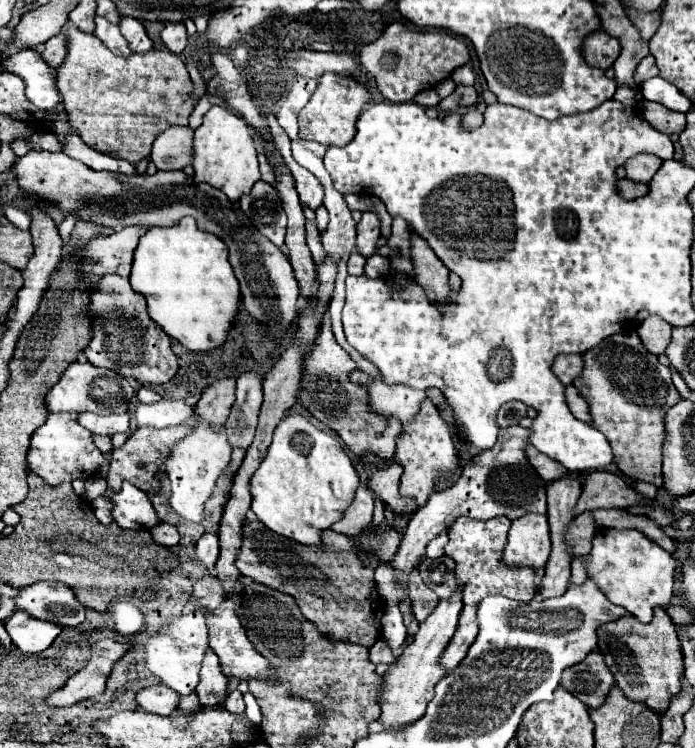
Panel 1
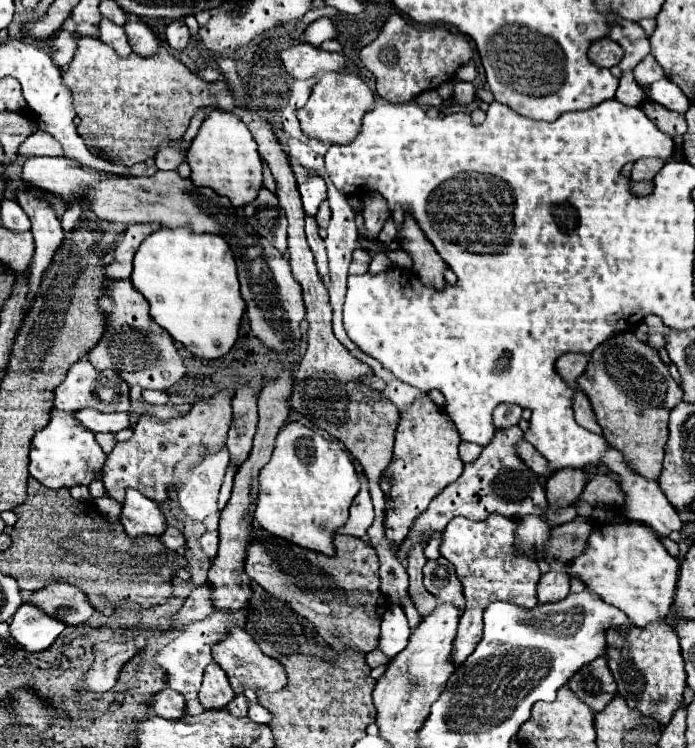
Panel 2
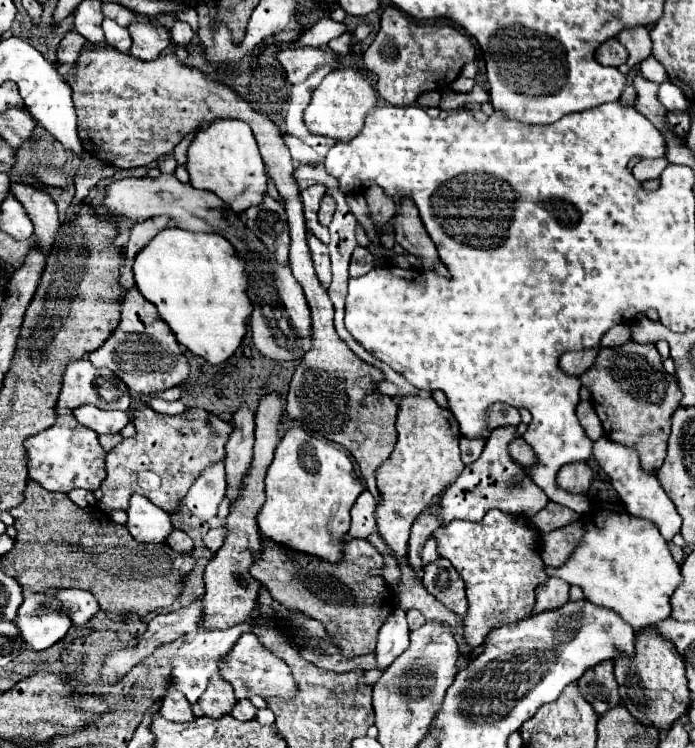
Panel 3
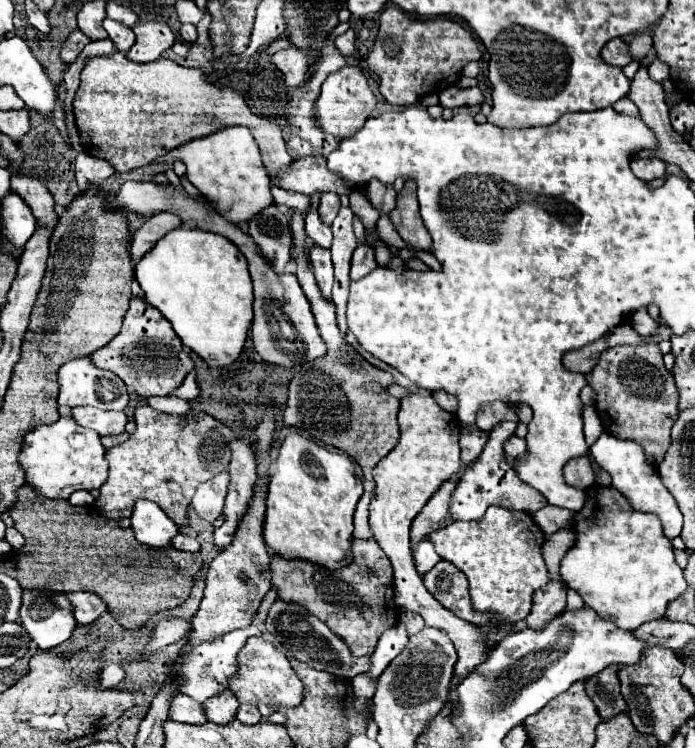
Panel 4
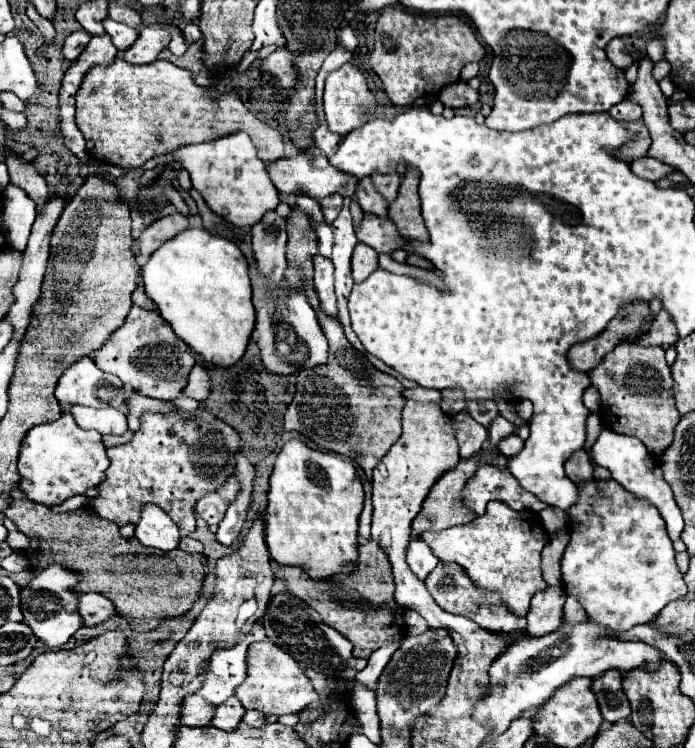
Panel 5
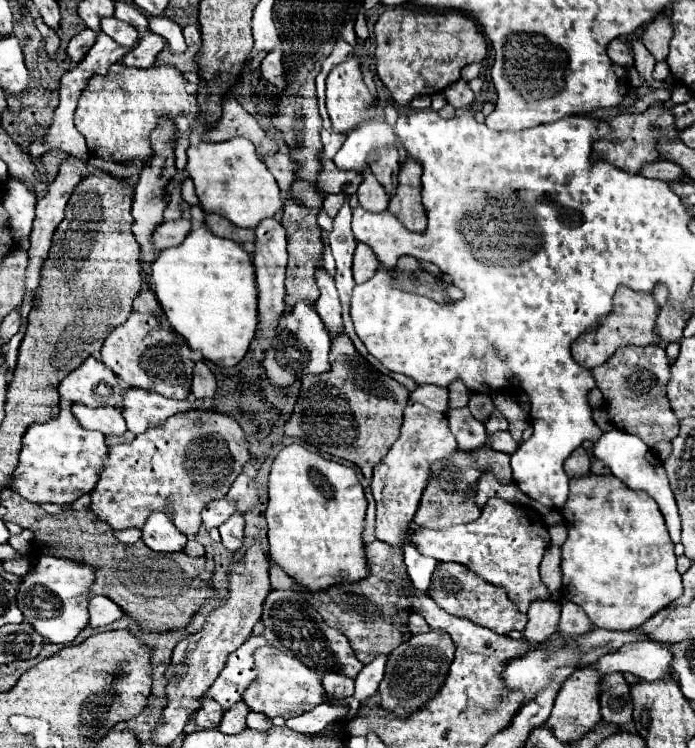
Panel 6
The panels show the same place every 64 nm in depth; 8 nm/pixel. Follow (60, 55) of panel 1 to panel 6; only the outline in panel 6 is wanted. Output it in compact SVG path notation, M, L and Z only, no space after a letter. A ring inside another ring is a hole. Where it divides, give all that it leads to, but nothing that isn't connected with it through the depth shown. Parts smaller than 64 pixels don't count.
M84 30L84 32L80 32L78 36L74 36L72 40L70 40L70 44L68 44L68 56L70 56L70 60L72 62L80 62L84 56L86 56L86 50L90 50L90 46L94 44L94 38L96 38L98 34L96 32L92 32L92 30Z

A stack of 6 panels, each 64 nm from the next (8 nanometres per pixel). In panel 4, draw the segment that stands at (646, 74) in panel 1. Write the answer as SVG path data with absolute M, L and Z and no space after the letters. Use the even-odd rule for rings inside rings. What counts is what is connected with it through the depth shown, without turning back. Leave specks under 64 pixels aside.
M654 60L650 66L648 66L648 72L650 72L650 78L656 80L656 82L664 82L668 78L668 66L666 62L662 60Z

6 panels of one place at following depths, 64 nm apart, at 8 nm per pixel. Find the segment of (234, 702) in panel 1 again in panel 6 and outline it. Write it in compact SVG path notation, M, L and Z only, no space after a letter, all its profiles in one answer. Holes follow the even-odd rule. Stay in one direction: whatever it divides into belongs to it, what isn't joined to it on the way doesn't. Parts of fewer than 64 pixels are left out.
M250 712L246 720L248 720L248 726L250 726L250 728L260 730L260 732L266 732L266 730L270 730L270 728L272 728L270 718L268 718L268 716L264 716L264 714L260 714L260 712Z

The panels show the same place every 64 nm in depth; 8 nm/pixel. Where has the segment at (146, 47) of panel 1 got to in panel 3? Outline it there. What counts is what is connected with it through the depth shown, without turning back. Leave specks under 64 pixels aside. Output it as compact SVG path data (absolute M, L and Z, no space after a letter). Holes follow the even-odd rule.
M132 22L128 26L132 34L132 48L130 56L138 60L154 60L160 56L164 48L172 44L170 30L166 26L154 26L154 24L142 24L142 22Z

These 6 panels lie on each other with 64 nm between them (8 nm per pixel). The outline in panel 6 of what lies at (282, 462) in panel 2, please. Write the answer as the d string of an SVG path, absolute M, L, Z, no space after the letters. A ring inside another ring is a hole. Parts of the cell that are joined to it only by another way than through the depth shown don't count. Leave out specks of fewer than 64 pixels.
M292 444L272 464L268 496L268 554L296 584L318 592L368 576L362 538L368 504L354 468Z

